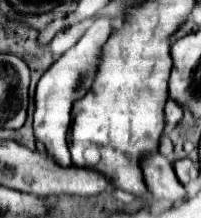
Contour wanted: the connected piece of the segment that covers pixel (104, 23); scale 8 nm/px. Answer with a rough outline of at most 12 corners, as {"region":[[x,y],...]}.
{"region":[[95,21],[37,83],[35,137],[63,167],[73,101],[89,93],[115,31]]}

